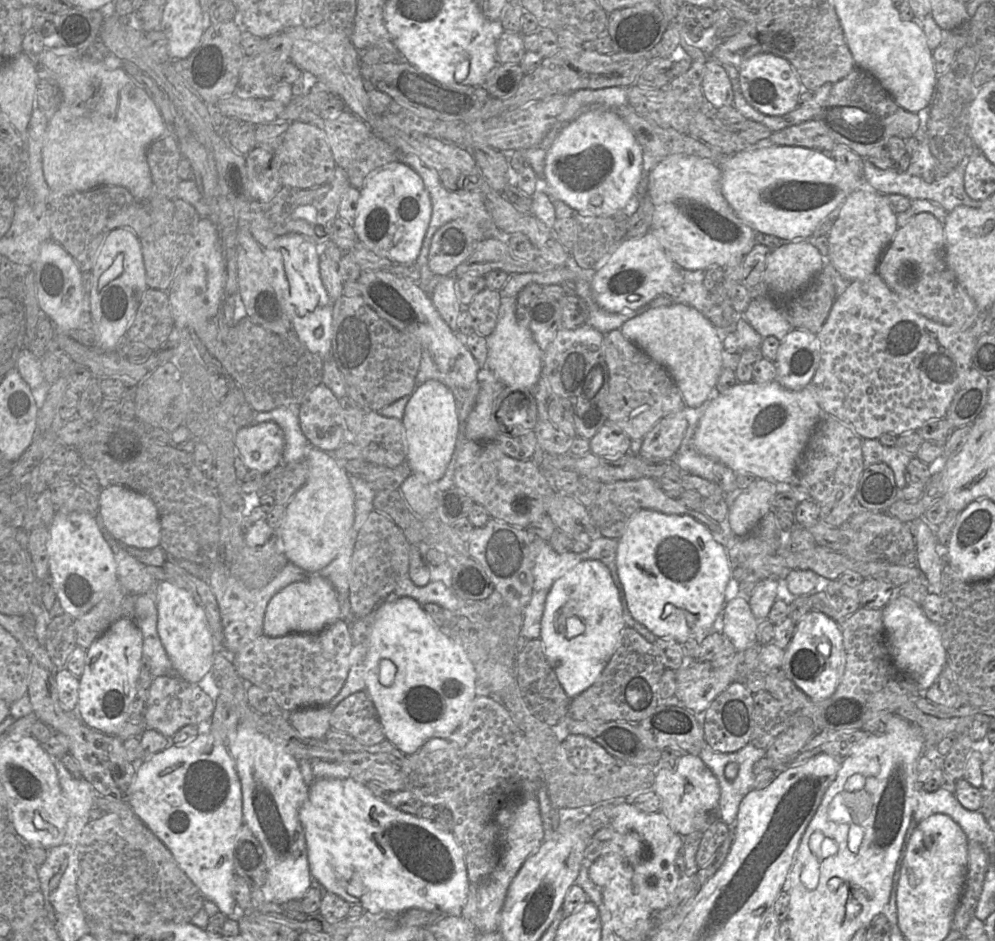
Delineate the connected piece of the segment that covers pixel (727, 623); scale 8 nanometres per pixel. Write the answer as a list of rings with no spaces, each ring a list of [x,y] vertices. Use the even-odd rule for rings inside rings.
[[[737,595],[726,602],[722,632],[736,652],[743,651],[756,642],[757,622],[745,598]]]

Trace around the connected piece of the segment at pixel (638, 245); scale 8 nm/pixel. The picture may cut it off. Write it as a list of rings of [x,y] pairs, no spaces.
[[[652,231],[625,239],[595,270],[590,288],[595,302],[604,310],[620,313],[636,310],[665,293],[675,264]]]

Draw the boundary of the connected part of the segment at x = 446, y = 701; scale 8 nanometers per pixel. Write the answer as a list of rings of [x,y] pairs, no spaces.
[[[409,597],[390,598],[382,601],[371,614],[371,624],[367,636],[367,654],[365,659],[364,680],[366,693],[370,697],[381,723],[385,740],[391,742],[404,755],[414,754],[428,739],[436,736],[451,734],[467,720],[470,705],[477,696],[477,677],[474,666],[464,648],[449,636],[433,626],[423,610],[423,606]]]

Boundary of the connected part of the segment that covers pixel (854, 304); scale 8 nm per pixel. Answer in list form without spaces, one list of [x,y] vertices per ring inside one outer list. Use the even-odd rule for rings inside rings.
[[[877,272],[849,283],[847,289],[835,299],[816,337],[819,343],[819,363],[809,389],[819,403],[822,413],[835,417],[845,426],[852,429],[861,439],[877,440],[884,433],[899,436],[904,433],[917,431],[930,419],[945,417],[955,393],[963,383],[968,370],[972,367],[972,351],[976,342],[976,338],[971,334],[971,328],[960,329],[947,326],[917,313],[888,287]]]

